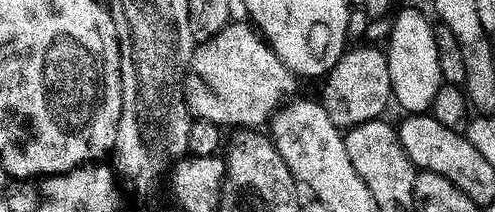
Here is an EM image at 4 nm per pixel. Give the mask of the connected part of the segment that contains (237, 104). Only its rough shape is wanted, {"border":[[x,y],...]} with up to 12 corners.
{"border":[[233,21],[193,52],[189,110],[264,128],[298,94],[264,38]]}

